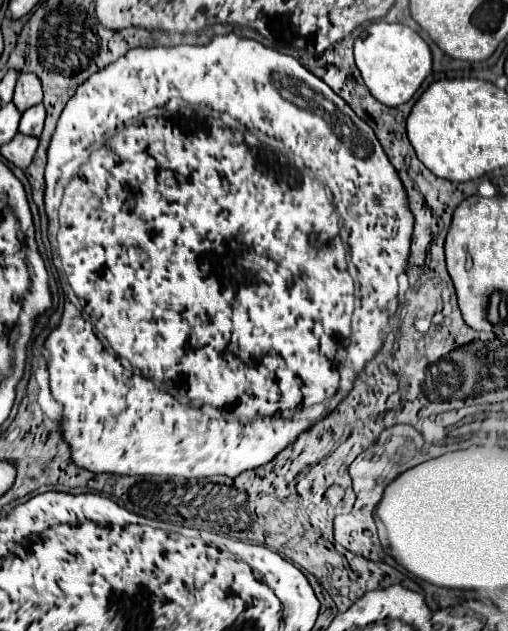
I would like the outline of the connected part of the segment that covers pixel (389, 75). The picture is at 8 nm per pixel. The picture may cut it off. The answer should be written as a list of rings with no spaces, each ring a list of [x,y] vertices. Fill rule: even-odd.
[[[373,22],[355,40],[355,64],[365,86],[385,106],[401,106],[413,98],[431,72],[431,50],[427,42],[405,24]]]

